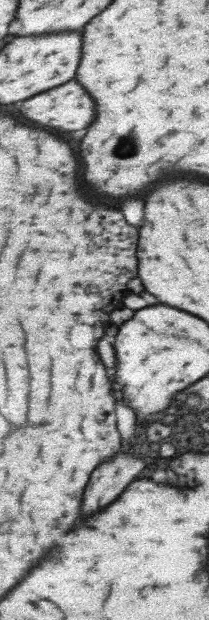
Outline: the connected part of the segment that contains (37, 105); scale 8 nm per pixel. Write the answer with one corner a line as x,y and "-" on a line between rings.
69,80
67,84
61,84
57,88
37,94
37,96
31,96
29,100
23,100
21,106
17,108
17,112
23,120
29,120
51,132
75,132
75,130
85,128
91,122
93,100
85,94
83,88
79,88
79,84
75,80

